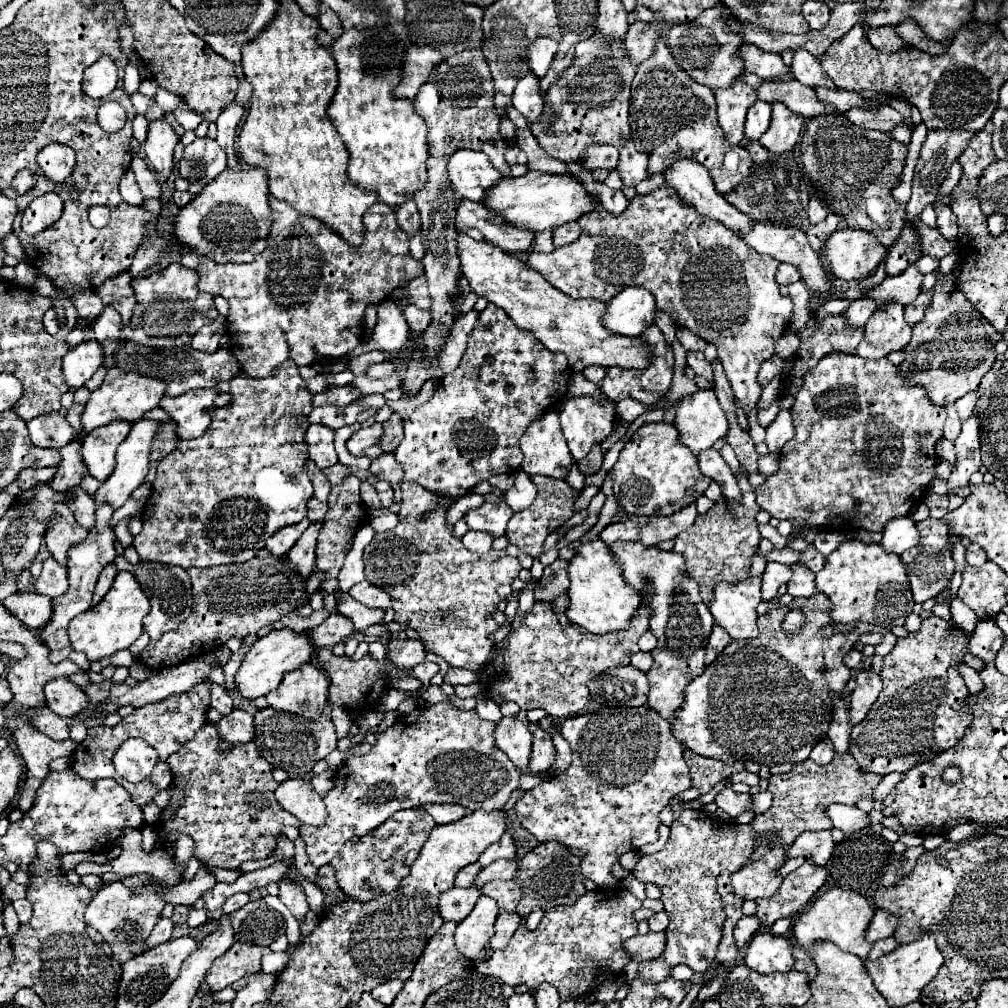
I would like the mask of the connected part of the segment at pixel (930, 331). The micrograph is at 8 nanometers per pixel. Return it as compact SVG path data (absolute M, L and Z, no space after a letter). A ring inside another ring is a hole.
M937 274L937 284L933 288L933 300L925 310L925 318L915 324L913 338L903 348L903 364L899 374L905 376L907 384L925 388L931 404L947 408L963 394L975 390L981 384L981 378L991 370L995 362L995 342L999 332L975 312L969 300L957 288L955 274Z

